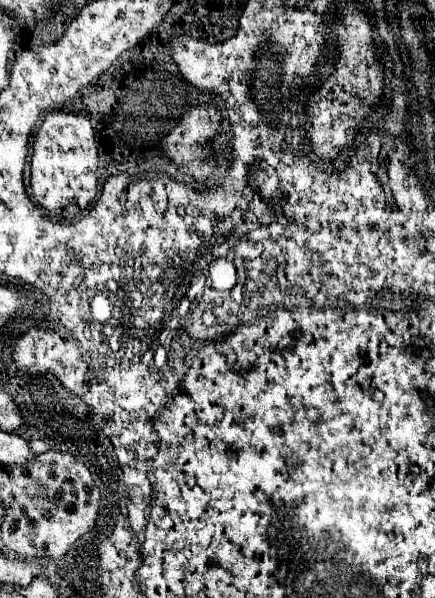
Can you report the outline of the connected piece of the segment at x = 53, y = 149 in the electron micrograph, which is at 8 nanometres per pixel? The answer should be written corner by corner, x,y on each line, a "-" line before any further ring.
65,112
49,114
33,140
31,190
35,202
55,216
63,216
63,208
71,202
87,208
97,196
98,147
89,118

